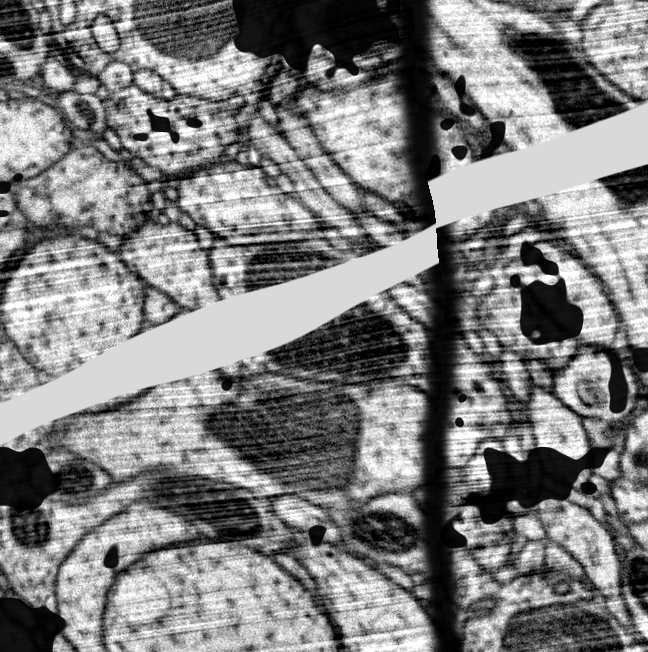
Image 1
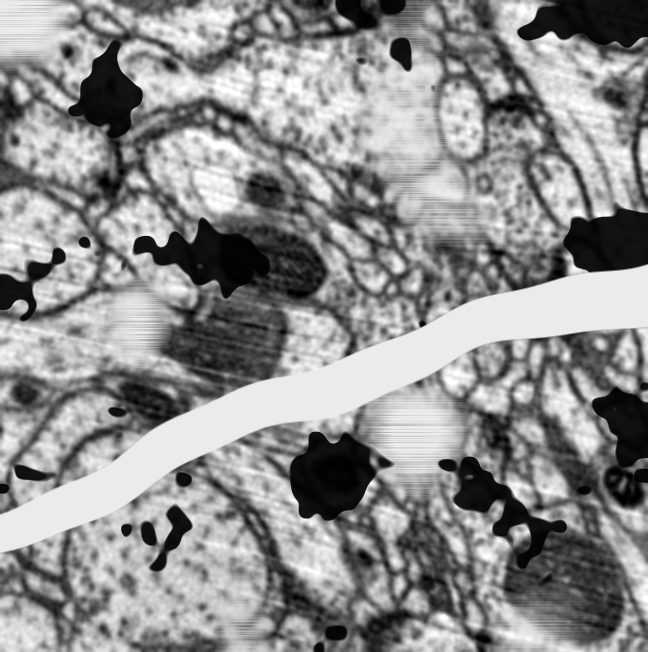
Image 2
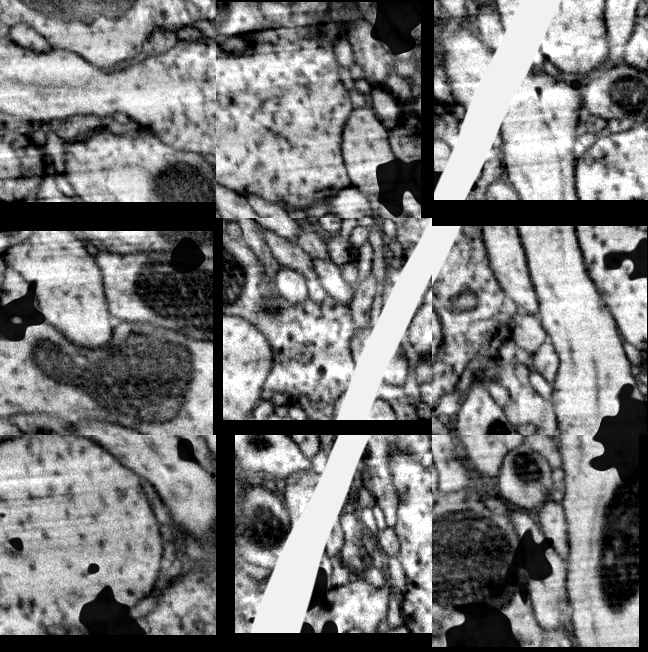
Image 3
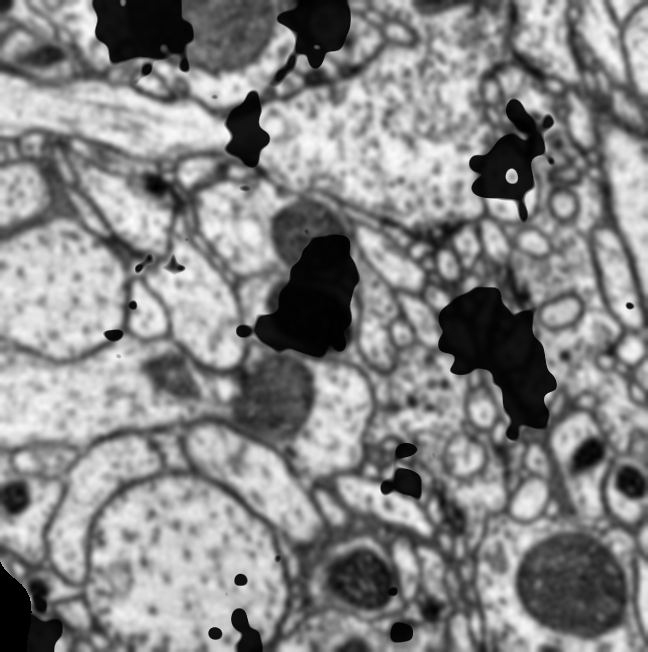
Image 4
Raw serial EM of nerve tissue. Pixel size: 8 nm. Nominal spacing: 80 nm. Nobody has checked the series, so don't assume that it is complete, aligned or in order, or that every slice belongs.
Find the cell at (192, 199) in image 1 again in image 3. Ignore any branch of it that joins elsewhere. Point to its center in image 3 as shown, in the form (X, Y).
(127, 182)

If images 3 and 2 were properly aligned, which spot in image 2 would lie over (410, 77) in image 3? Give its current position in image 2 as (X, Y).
(510, 52)

